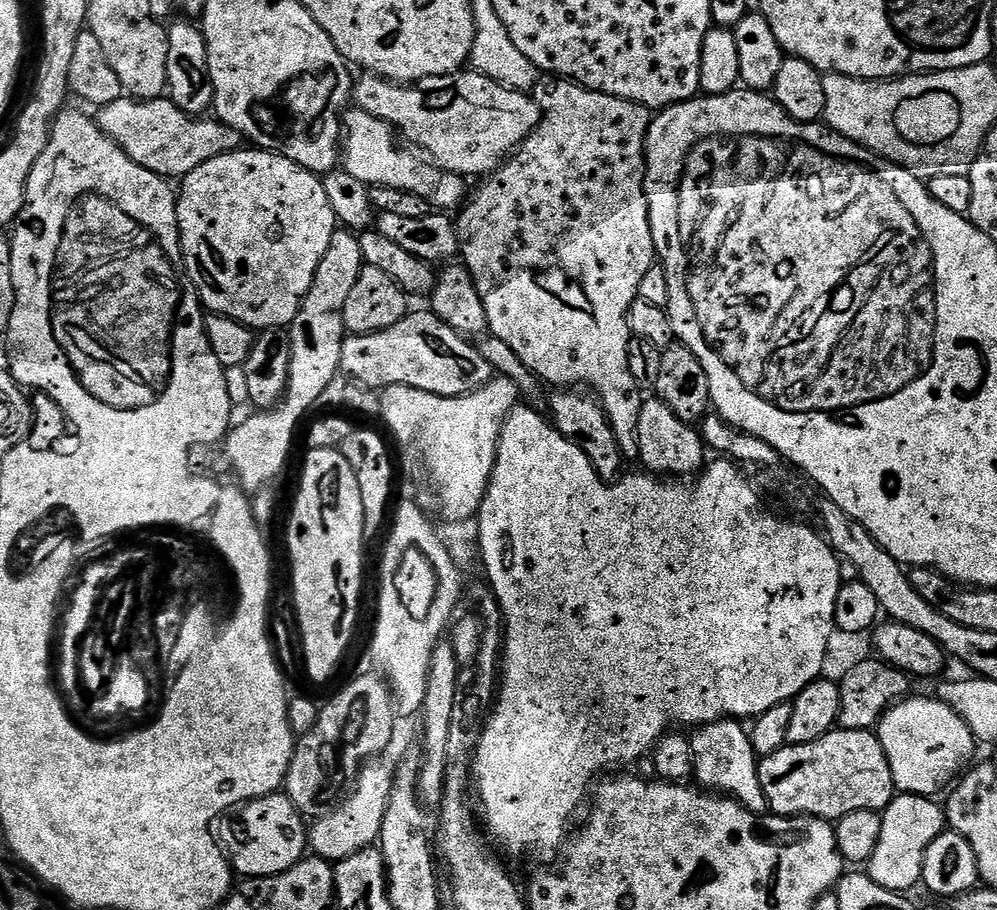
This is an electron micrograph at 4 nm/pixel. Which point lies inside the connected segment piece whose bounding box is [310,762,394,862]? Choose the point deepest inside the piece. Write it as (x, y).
(356, 823)

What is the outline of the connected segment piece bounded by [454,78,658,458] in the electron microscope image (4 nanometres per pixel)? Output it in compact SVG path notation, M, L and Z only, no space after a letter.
M567 78L541 79L534 89L534 99L542 113L538 126L509 159L495 172L489 172L479 181L480 189L473 196L471 193L467 197L466 203L459 209L460 217L458 215L455 217L454 223L460 243L459 255L462 257L463 267L472 275L478 294L482 298L482 306L486 306L488 332L502 338L502 342L506 342L506 346L510 346L510 350L518 354L518 358L528 367L533 377L541 376L546 383L556 384L552 386L583 386L587 389L604 409L604 415L608 418L608 424L612 427L620 451L625 457L636 458L640 455L636 445L636 431L642 395L640 396L641 389L636 383L634 374L630 374L628 369L630 339L628 311L640 295L642 277L645 276L646 270L653 268L658 260L648 217L648 196L644 192L650 112L643 104L635 104L633 100L623 100L605 92L595 92L592 88L586 88Z

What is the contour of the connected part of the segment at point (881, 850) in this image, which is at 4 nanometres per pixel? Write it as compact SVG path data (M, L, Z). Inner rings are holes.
M903 793L893 797L885 808L881 815L882 834L866 865L866 874L876 885L901 894L910 891L908 889L912 886L919 885L925 850L946 826L945 811L936 802L929 797Z

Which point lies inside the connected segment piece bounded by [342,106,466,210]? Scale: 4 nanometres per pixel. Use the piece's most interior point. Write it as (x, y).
(370, 151)

